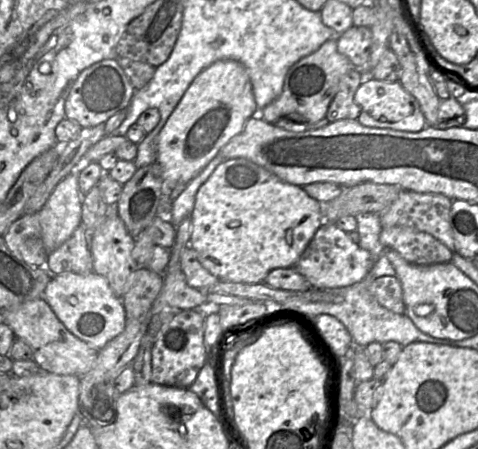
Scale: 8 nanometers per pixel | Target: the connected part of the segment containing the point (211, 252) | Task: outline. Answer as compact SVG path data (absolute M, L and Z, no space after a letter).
M245 158L229 159L223 161L215 168L210 177L197 191L190 218L191 235L189 246L197 252L201 265L212 275L217 277L219 281L245 284L264 282L268 273L273 269L294 267L316 231L325 223L323 219L323 204L310 197L303 187L286 183L265 168Z

